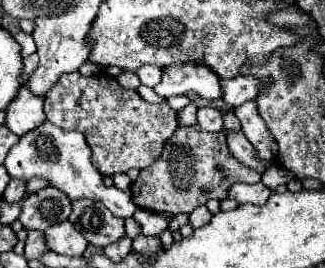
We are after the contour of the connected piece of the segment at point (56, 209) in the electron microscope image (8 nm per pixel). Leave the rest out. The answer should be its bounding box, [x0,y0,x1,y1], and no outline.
[20,188,72,230]

